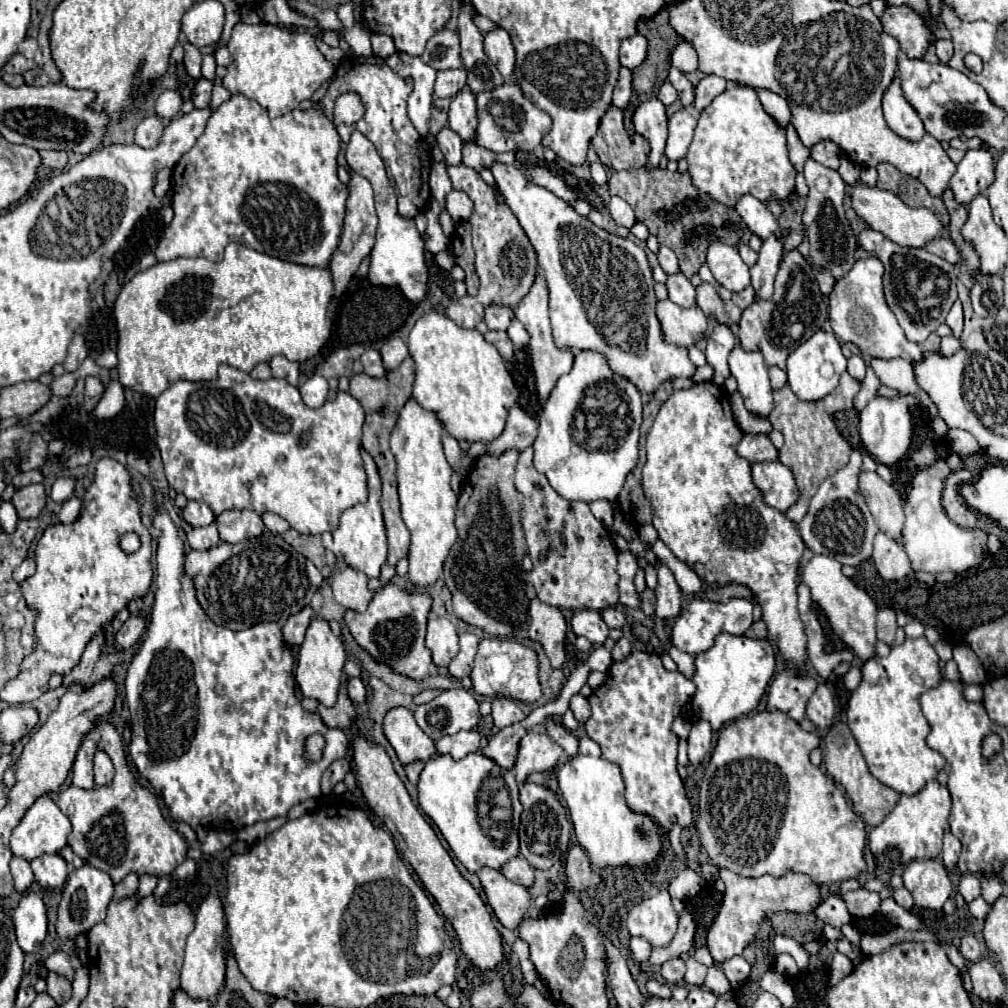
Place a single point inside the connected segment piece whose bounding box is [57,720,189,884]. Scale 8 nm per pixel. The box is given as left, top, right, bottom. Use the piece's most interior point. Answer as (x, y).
(128, 833)

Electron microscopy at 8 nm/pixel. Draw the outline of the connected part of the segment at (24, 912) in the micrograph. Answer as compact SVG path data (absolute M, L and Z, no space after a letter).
M25 892L13 912L13 924L21 950L25 954L39 952L41 942L47 936L47 914L43 900L31 892Z

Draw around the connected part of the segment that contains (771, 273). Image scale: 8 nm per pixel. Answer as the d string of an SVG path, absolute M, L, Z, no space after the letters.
M771 236L763 242L759 260L751 268L751 286L755 290L757 300L769 300L773 294L773 280L779 270L779 262L783 256L783 240Z

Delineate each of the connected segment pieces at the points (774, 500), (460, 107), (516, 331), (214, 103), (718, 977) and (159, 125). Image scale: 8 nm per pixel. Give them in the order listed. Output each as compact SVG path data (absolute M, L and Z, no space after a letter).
M779 460L751 464L751 478L753 484L761 490L765 504L773 506L775 510L785 512L799 498L793 472Z
M461 90L451 100L447 126L453 132L457 132L463 140L469 140L469 138L475 136L475 128L477 128L477 108L475 108L475 96L469 90Z
M519 320L511 322L511 326L507 328L507 334L509 334L509 340L513 342L515 350L521 350L529 344L529 332L525 330L525 326Z
M215 82L215 86L213 86L213 98L211 98L211 112L215 112L223 102L227 102L231 98L231 92L223 86L223 84L219 84L219 82Z
M711 964L709 970L707 970L705 986L707 986L715 996L723 996L723 994L727 994L727 992L731 990L731 984L729 984L725 972L723 972L719 966L715 966L715 964Z
M147 116L135 130L135 144L143 148L155 148L163 134L163 122L159 116Z

